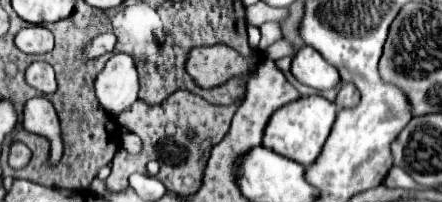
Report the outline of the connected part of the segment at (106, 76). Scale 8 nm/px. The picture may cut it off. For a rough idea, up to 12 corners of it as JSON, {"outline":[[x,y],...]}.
{"outline":[[118,52],[96,78],[100,104],[118,116],[138,100],[132,56]]}

